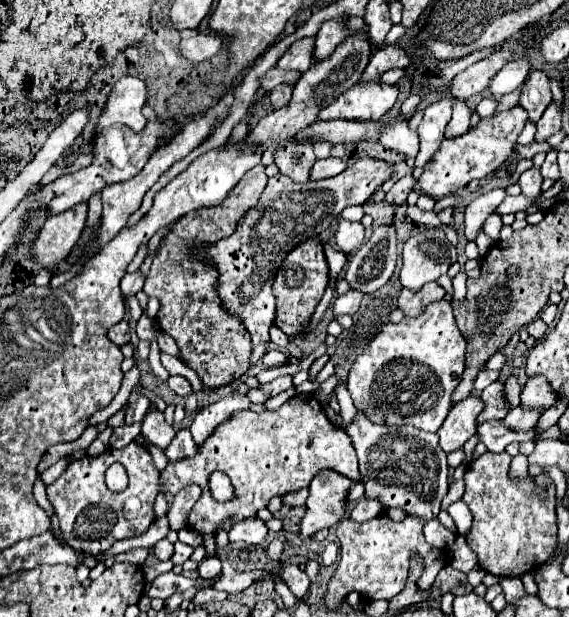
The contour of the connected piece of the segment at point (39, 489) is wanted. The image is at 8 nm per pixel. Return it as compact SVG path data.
M37 476L37 480L35 480L35 486L33 486L33 496L35 496L35 500L37 500L37 504L49 514L49 518L53 518L55 516L55 508L49 504L49 498L47 498L47 492L45 492L45 484L43 484L43 480L41 480L41 476Z

